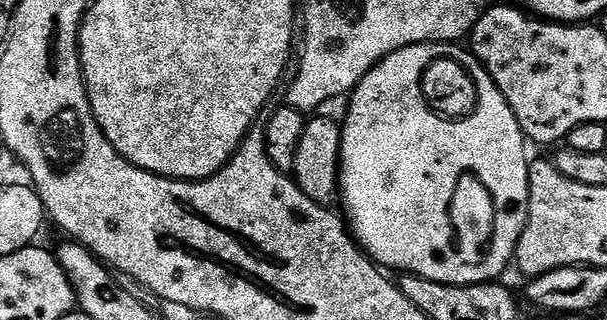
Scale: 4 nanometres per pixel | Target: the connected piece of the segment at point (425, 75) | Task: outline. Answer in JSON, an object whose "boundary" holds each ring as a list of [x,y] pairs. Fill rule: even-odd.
{"boundary":[[[421,43],[384,57],[354,88],[350,95],[350,112],[341,128],[342,157],[338,181],[341,202],[346,202],[344,215],[355,240],[379,268],[391,267],[397,273],[419,275],[428,281],[457,287],[466,287],[469,283],[493,283],[503,278],[501,275],[505,273],[506,266],[515,262],[518,242],[528,221],[528,173],[531,160],[526,159],[528,140],[522,134],[516,113],[512,113],[508,101],[477,57],[465,46],[453,43]]]}

